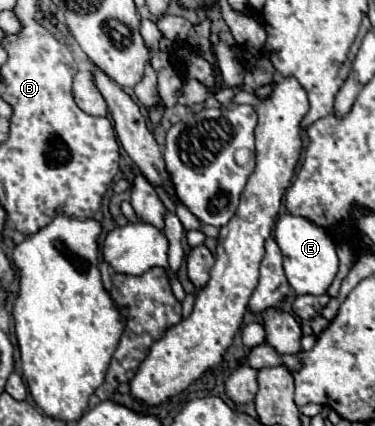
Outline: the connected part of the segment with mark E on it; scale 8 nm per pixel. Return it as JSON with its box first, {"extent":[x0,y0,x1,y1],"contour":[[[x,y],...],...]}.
{"extent":[274,214,338,296],"contour":[[[284,214],[276,222],[274,240],[282,250],[284,272],[296,294],[314,294],[314,296],[324,294],[332,284],[334,276],[338,274],[336,244],[328,236],[328,232],[324,232],[324,228],[316,228],[316,224],[304,220],[302,216]]]}

